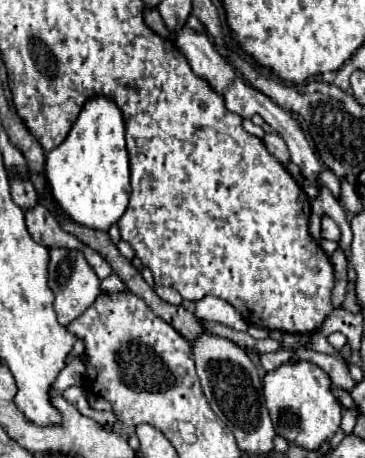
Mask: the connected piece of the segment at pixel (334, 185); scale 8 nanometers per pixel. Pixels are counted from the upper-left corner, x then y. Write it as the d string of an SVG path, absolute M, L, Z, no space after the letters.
M324 170L320 174L320 180L322 180L322 186L328 186L330 192L334 194L336 200L340 200L340 180L330 172L330 170Z

